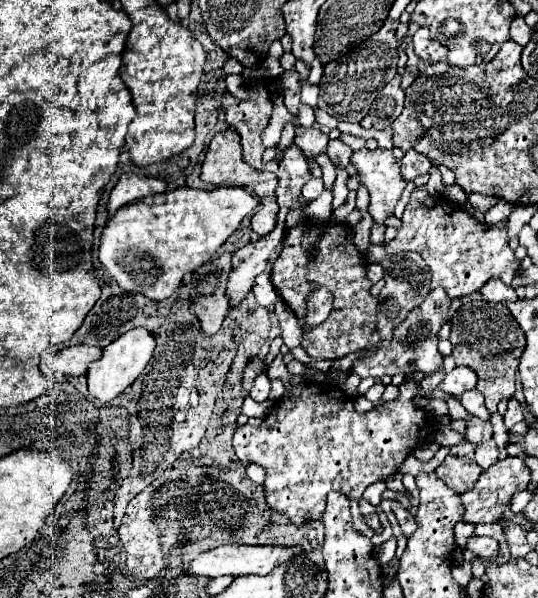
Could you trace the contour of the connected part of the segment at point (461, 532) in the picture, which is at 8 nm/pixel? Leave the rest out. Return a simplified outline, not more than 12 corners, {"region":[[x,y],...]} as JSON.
{"region":[[461,521],[454,528],[454,537],[461,549],[475,535],[475,526]]}

